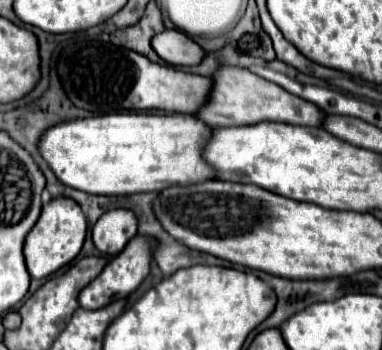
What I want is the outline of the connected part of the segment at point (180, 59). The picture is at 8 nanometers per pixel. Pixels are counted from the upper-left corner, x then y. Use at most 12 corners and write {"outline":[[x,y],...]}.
{"outline":[[165,29],[151,45],[165,63],[197,65],[205,51],[177,29]]}

